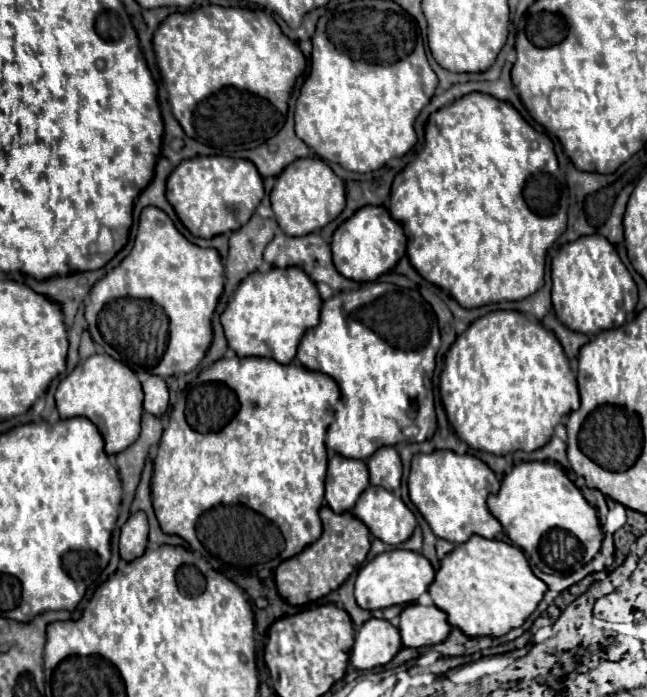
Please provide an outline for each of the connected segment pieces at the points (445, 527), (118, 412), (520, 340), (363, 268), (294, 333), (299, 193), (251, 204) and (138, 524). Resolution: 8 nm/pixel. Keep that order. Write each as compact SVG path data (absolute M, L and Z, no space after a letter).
M433 450L431 454L415 454L409 474L409 496L421 516L427 520L435 536L453 544L467 542L473 534L495 538L501 532L499 520L487 510L487 496L499 490L493 470L471 454L455 454L451 450Z
M93 354L65 376L55 392L57 410L61 418L85 416L89 418L105 440L105 452L117 454L131 446L139 436L139 422L143 414L143 390L137 374L125 364L107 354Z
M517 310L485 314L453 342L445 354L445 366L439 376L439 394L457 436L475 450L499 456L515 450L531 452L541 448L551 438L561 418L569 414L571 408L579 408L577 380L569 368L561 342L539 320Z
M363 206L349 220L345 220L333 234L331 252L335 268L351 280L373 282L381 274L389 272L405 256L407 236L399 222L391 218L385 206Z
M297 266L251 272L237 286L221 314L221 324L229 348L233 348L237 356L259 356L277 360L279 364L289 364L297 354L297 344L303 332L319 324L321 304L323 300L315 282Z
M297 158L279 176L271 190L271 208L275 212L277 224L287 236L305 236L307 232L317 232L331 220L335 220L345 208L345 186L343 180L321 160L321 158Z
M195 156L183 160L167 178L167 200L193 236L213 238L239 230L255 212L265 190L261 174L249 160L227 156Z
M135 512L129 516L129 520L123 524L121 528L121 540L119 540L119 552L121 558L131 562L135 558L139 558L145 552L147 546L147 532L149 532L149 524L147 524L147 516L143 512Z

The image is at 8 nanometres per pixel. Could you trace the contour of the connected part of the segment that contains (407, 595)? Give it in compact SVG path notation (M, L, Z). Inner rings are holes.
M401 548L389 550L375 556L371 562L359 568L355 580L355 598L357 604L367 610L379 610L393 604L409 604L415 602L423 592L427 592L433 576L435 570L423 554L413 550L401 550Z

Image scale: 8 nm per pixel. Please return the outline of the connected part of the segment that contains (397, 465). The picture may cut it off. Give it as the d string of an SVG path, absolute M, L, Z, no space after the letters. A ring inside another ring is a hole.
M381 446L367 460L369 482L387 490L397 490L401 484L401 458L395 446Z

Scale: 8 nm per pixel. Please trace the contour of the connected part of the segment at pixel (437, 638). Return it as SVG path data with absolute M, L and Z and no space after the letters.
M409 604L401 612L399 632L403 638L403 646L427 646L439 644L447 638L451 624L447 622L447 614L437 606L421 606Z

